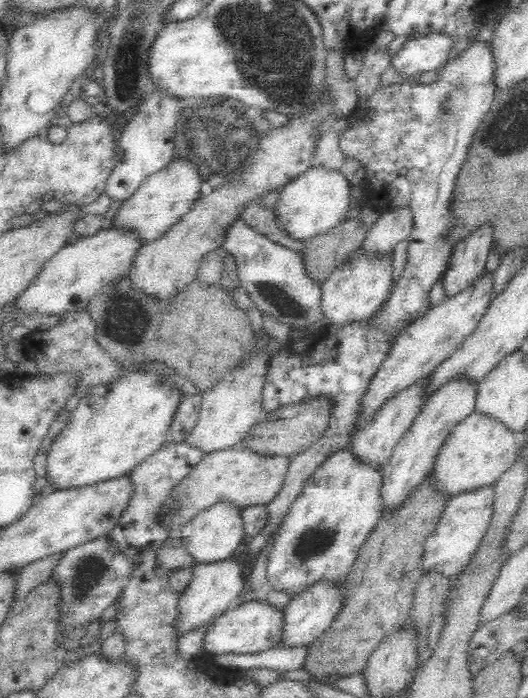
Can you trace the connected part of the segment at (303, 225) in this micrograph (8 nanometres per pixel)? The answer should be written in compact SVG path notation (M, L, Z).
M317 164L294 177L279 193L280 198L272 208L277 214L277 220L292 236L309 238L336 226L345 218L351 208L353 190L340 168Z

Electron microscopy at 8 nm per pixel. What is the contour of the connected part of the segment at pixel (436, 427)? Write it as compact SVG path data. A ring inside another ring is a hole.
M458 372L438 384L438 388L428 397L420 414L396 443L392 457L384 463L384 499L387 506L404 502L435 467L435 460L449 434L475 410L479 382L475 376Z

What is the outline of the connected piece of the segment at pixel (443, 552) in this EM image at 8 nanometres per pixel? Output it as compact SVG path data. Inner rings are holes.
M492 485L451 496L435 530L424 542L420 558L422 576L440 574L452 580L464 570L488 529L492 517L493 499Z

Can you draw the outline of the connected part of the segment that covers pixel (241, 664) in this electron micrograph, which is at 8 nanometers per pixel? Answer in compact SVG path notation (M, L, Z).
M280 645L254 654L217 654L215 660L225 669L298 670L304 665L309 645Z

